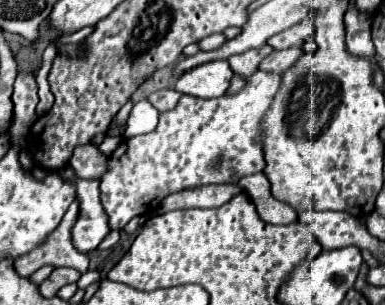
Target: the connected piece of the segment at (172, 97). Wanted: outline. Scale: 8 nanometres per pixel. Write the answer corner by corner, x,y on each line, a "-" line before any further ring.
161,89
161,91
151,93
151,95
149,95
149,101
151,101
151,105
153,105
157,111
163,113
163,111
173,109
173,107
177,105
179,97
181,97
181,93
177,93
175,89

